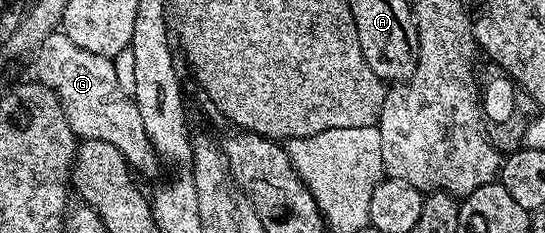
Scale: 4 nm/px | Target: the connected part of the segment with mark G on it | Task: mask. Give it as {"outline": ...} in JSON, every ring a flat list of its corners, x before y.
{"outline":[[62,32,49,35,35,51,35,56,35,77,55,92,77,139,106,140,106,144,114,144,114,148,122,152,133,171,155,172,158,165,156,150,146,136,146,128,142,128,142,116,138,116,135,101,118,84,113,59,78,48,78,44]]}

